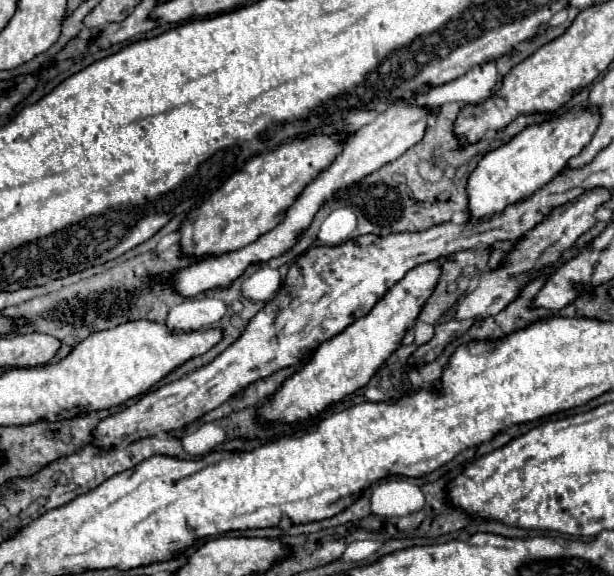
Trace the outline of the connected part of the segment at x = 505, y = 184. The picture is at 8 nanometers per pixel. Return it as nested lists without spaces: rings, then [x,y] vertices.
[[[582,108],[568,112],[566,116],[554,116],[538,126],[528,126],[508,144],[488,152],[470,174],[466,184],[468,196],[468,222],[478,224],[482,218],[504,212],[510,204],[518,204],[538,192],[550,178],[560,174],[572,156],[578,156],[590,142],[598,128],[598,112],[594,108]]]

